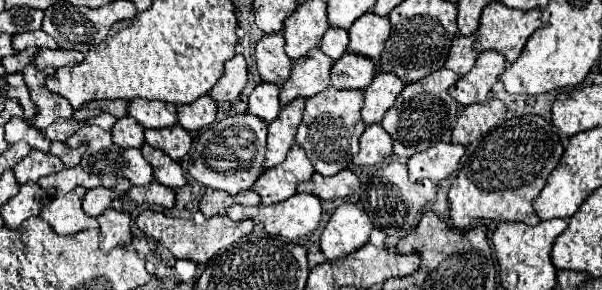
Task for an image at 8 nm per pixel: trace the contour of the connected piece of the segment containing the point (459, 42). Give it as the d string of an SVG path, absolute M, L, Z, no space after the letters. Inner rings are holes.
M456 35L454 41L452 41L452 49L448 53L448 59L446 59L444 67L452 69L458 75L466 75L474 67L476 57L478 57L478 53L472 49L474 39L476 39L474 35L470 35L470 37Z

